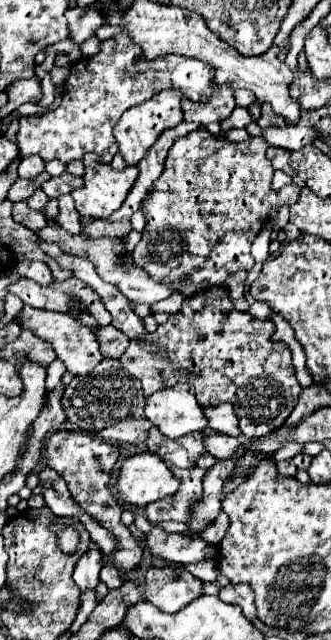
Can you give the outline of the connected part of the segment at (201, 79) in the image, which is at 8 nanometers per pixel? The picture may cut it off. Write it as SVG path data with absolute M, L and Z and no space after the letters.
M116 34L100 44L100 52L82 58L70 66L70 78L64 84L64 94L60 106L44 116L24 116L18 130L18 146L22 156L38 154L44 162L60 160L70 164L82 160L84 154L100 154L104 164L110 164L118 152L116 138L112 130L120 116L130 108L150 100L154 94L178 88L186 98L196 102L206 102L212 96L214 70L202 60L182 58L170 54L166 58L144 60L140 58L138 46L130 42L128 34Z

